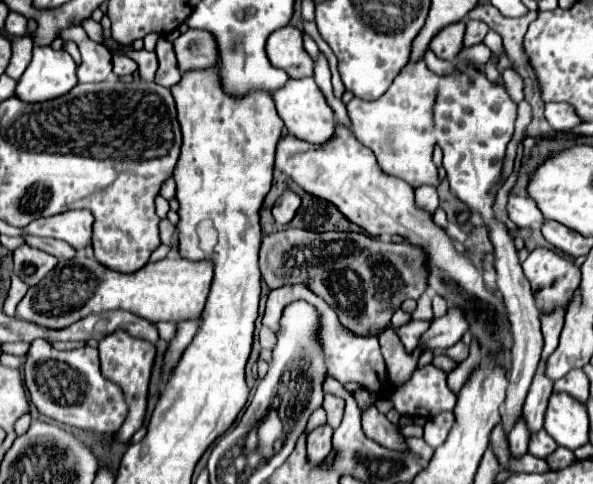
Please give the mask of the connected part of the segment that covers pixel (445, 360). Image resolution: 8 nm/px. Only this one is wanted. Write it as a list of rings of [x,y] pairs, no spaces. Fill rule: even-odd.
[[[437,353],[437,355],[433,357],[433,365],[437,365],[439,369],[443,369],[443,371],[447,373],[447,371],[451,371],[451,369],[457,367],[457,361],[453,361],[451,357],[447,357],[447,355],[443,355],[443,353]]]

